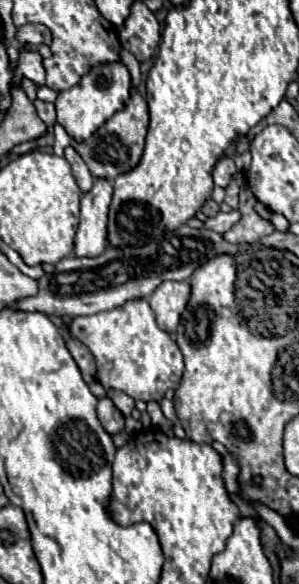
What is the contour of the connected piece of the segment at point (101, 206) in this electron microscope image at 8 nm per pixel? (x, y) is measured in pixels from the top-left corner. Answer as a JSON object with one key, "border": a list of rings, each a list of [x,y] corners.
{"border":[[[97,179],[93,191],[81,197],[81,223],[75,235],[77,257],[97,257],[109,247],[107,213],[111,205],[111,181]]]}

